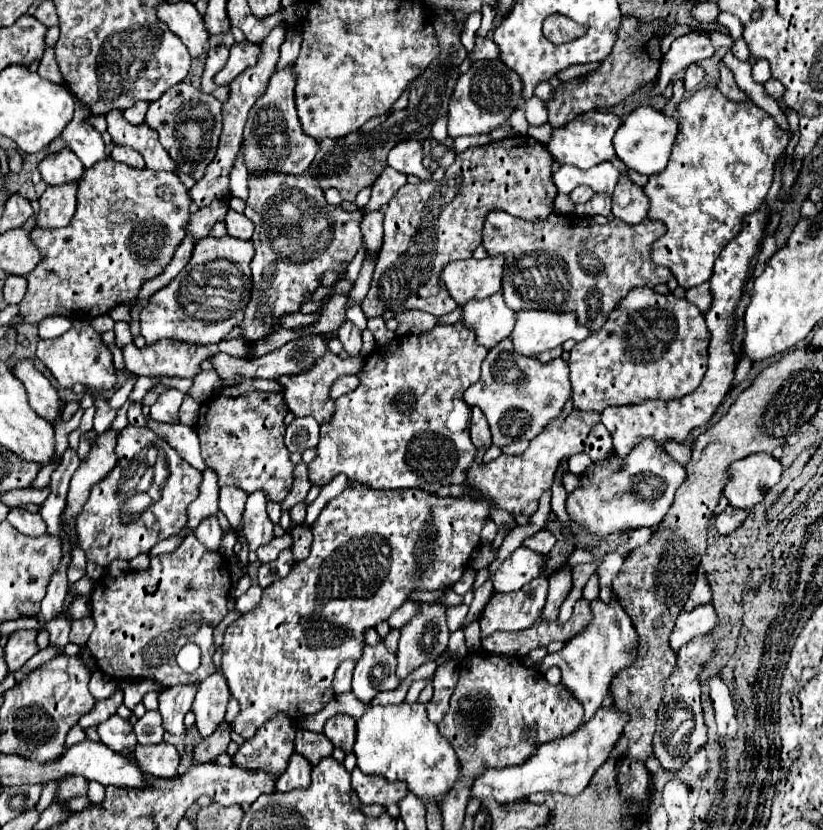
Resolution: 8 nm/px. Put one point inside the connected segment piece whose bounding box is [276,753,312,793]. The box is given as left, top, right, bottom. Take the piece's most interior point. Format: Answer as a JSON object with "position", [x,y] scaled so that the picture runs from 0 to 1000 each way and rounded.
{"position":[361,934]}

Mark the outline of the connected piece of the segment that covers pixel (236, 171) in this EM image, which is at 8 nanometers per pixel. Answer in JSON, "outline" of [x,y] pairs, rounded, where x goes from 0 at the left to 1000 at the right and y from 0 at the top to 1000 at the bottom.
{"outline":[[[294,172],[293,180],[288,186],[287,194],[283,200],[283,206],[279,210],[279,229],[284,237],[296,240],[301,239],[301,206],[296,195],[296,173]]]}

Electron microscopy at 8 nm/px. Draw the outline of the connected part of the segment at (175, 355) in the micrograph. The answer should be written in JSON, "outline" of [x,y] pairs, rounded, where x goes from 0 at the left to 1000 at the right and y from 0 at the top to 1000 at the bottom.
{"outline":[[[293,407],[281,410],[270,410],[267,413],[254,416],[236,416],[236,413],[216,413],[216,411],[207,411],[207,408],[197,408],[197,413],[187,413],[187,416],[177,416],[173,420],[168,420],[163,413],[151,416],[151,437],[153,437],[153,447],[163,449],[166,453],[203,453],[203,454],[238,454],[245,442],[243,437],[248,433],[253,433],[260,425],[272,424],[284,430],[299,430],[304,427],[304,419]]]}

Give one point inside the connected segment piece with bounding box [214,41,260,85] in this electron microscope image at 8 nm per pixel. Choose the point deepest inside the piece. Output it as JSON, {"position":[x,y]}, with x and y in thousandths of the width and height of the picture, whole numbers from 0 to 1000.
{"position":[294,66]}

